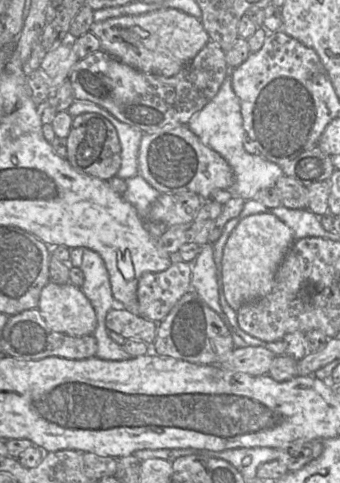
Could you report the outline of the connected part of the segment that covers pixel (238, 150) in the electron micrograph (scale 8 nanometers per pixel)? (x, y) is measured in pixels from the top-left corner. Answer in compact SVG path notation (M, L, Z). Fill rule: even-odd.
M229 67L227 75L218 93L199 112L189 120L188 128L201 140L203 144L219 153L230 165L234 173L234 183L229 190L233 196L243 200L256 197L257 193L267 187L275 186L283 174L280 166L263 158L259 154L249 154L243 147L246 131L243 127L240 100L232 87L232 75Z

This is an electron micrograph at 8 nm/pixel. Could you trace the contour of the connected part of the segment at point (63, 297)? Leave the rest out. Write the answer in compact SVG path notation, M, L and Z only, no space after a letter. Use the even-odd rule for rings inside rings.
M48 282L41 290L37 309L51 330L69 336L92 335L97 326L96 314L90 301L81 288L70 282L64 285Z

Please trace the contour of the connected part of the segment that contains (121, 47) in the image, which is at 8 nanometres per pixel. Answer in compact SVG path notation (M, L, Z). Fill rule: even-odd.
M173 8L93 22L90 32L98 37L103 51L123 64L164 77L180 72L210 41L199 19Z

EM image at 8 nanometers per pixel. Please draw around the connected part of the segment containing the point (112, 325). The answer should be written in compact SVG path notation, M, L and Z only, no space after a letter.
M121 306L113 307L106 316L106 327L125 339L154 343L158 323L135 315Z

